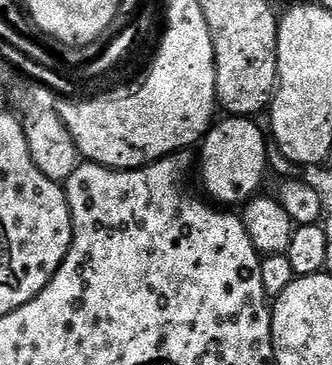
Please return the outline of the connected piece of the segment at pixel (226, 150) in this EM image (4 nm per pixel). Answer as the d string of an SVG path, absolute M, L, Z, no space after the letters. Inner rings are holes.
M224 118L221 124L213 123L198 148L198 172L200 168L200 180L209 192L207 195L220 206L240 206L251 200L252 172L269 171L269 145L266 133L258 128L255 119Z

